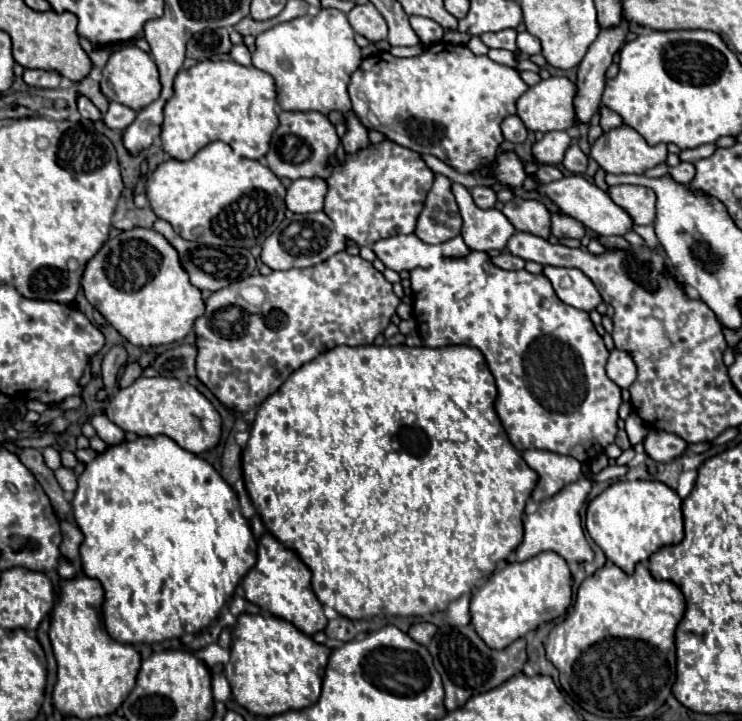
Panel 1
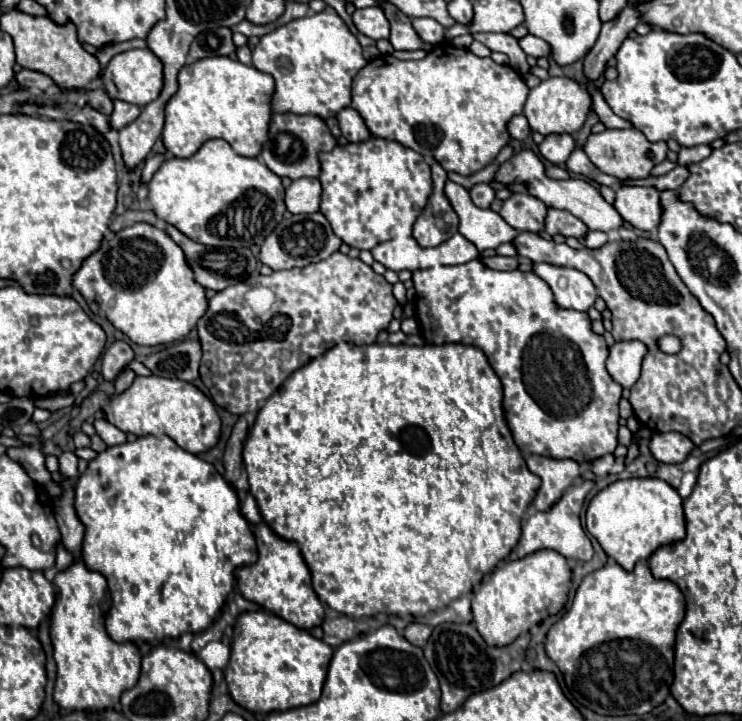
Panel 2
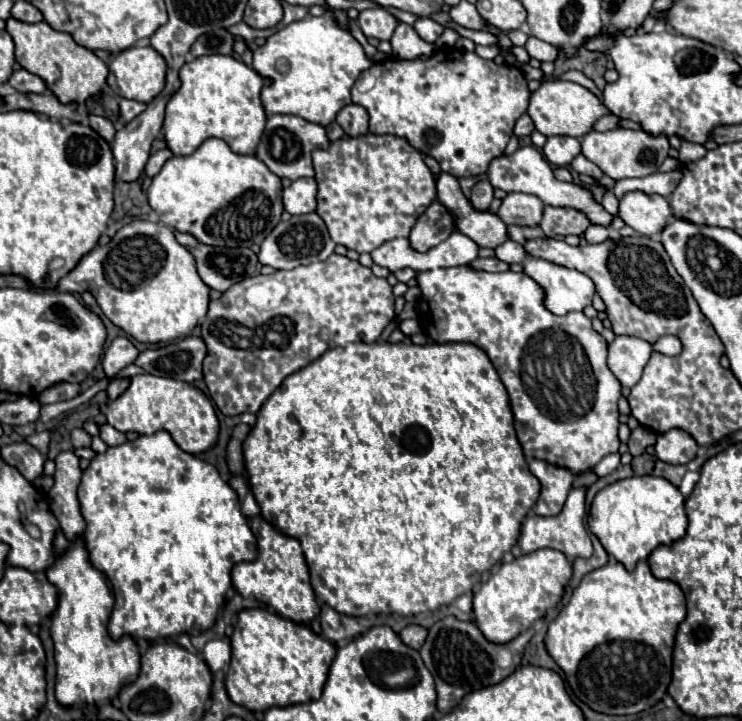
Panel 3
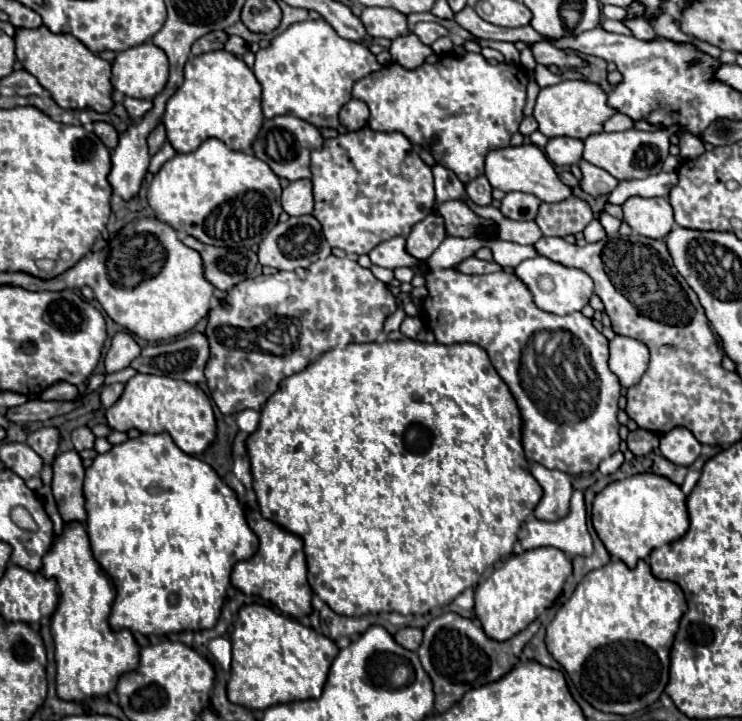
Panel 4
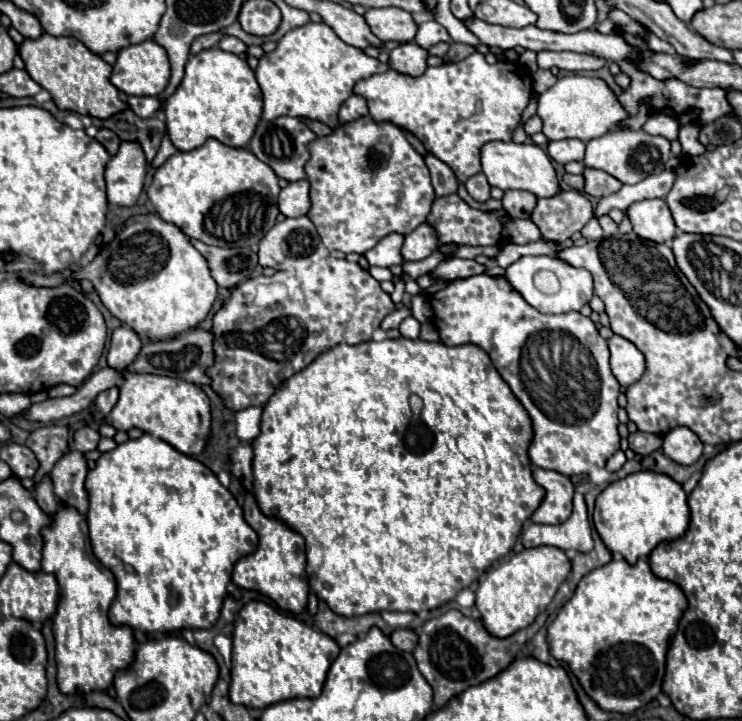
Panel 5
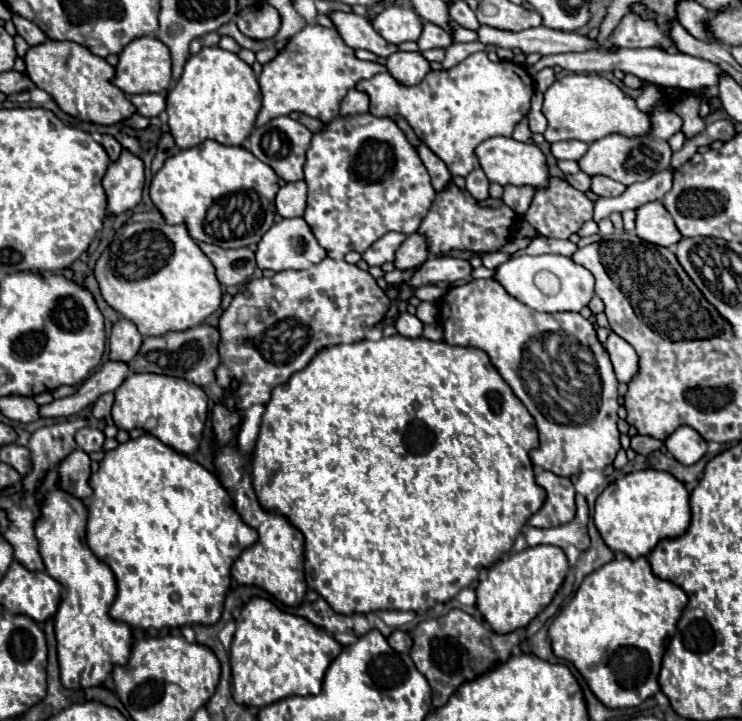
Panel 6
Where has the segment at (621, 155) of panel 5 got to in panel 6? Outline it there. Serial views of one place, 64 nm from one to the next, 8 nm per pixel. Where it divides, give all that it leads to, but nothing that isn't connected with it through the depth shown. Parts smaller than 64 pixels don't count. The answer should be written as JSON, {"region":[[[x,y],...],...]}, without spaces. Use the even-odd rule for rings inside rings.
{"region":[[[610,134],[610,136],[604,136],[604,138],[592,142],[588,152],[578,160],[578,166],[588,176],[608,176],[616,182],[630,186],[634,182],[642,182],[642,180],[650,178],[656,172],[670,168],[670,156],[672,156],[670,146],[662,140],[656,140],[650,134],[642,136],[642,138],[634,138],[634,140],[626,138],[622,134]]]}

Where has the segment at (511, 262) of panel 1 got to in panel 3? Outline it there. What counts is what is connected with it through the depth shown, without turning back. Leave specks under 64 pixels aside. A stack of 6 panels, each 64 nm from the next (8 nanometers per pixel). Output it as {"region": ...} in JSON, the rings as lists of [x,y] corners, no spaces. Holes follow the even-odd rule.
{"region":[[[476,258],[468,266],[476,268],[476,270],[484,270],[484,272],[504,272],[510,268],[508,264],[500,262],[498,258]]]}

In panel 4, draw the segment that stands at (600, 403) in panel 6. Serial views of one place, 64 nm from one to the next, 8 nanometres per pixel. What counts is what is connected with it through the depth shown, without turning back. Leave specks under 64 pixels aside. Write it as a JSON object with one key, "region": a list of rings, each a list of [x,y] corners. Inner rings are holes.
{"region":[[[430,270],[426,274],[428,296],[422,300],[424,322],[434,332],[440,344],[472,342],[484,348],[500,378],[508,384],[522,414],[522,444],[526,458],[546,468],[556,468],[566,474],[594,472],[598,464],[618,452],[618,398],[620,382],[608,368],[608,340],[592,326],[592,320],[582,312],[556,316],[534,306],[528,288],[508,272],[468,276],[458,270]],[[550,368],[592,368],[594,374],[578,380],[578,386],[568,386],[568,376],[550,376]]]}

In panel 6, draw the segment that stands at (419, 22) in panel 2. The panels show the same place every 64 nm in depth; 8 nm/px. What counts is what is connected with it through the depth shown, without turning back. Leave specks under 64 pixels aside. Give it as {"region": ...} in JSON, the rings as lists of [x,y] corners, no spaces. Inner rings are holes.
{"region":[[[424,24],[424,30],[422,30],[422,36],[418,40],[418,46],[420,50],[432,50],[432,48],[442,48],[446,50],[448,46],[452,44],[452,38],[436,24]]]}

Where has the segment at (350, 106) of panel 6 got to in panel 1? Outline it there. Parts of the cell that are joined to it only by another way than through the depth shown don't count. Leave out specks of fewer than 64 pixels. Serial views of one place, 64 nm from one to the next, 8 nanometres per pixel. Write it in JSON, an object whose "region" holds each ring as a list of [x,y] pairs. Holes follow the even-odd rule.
{"region":[[[350,110],[344,114],[346,118],[346,134],[342,136],[342,144],[346,152],[356,152],[360,148],[368,146],[368,130],[360,124],[358,116]]]}

